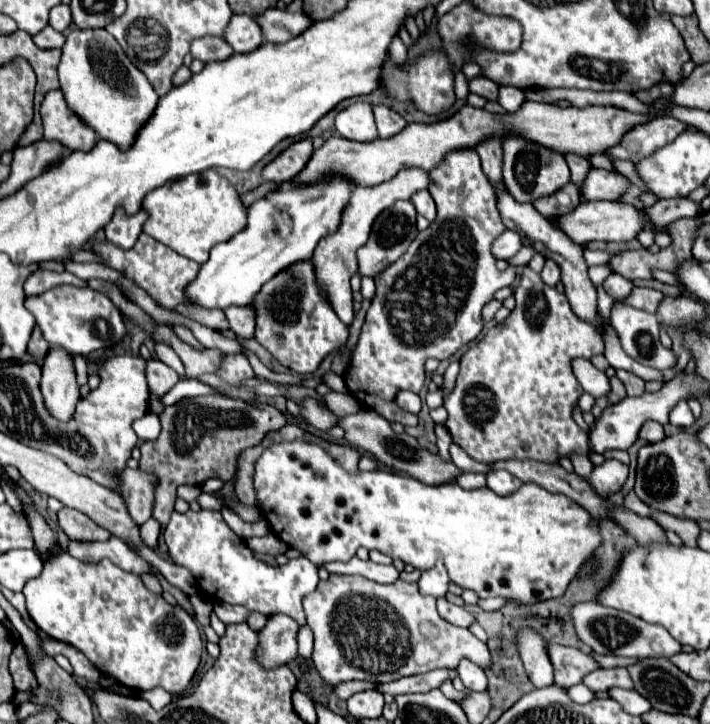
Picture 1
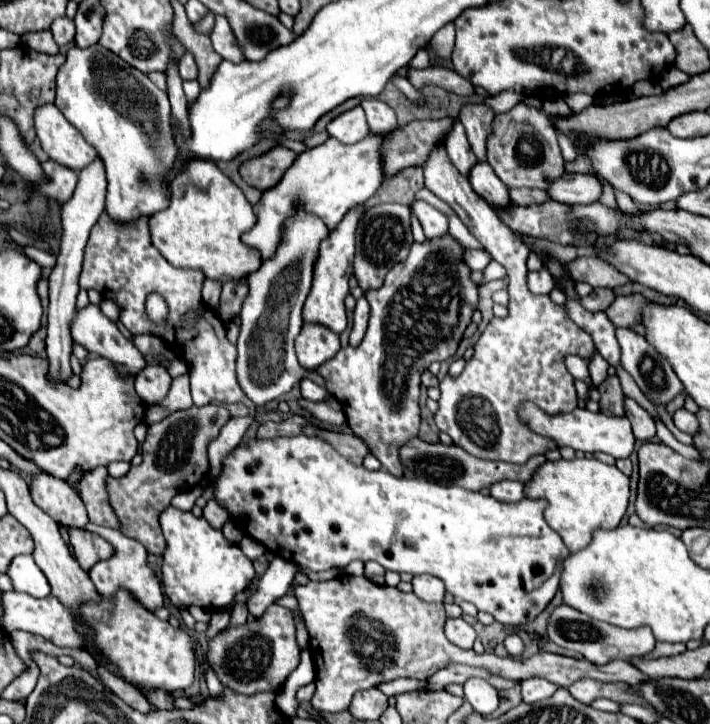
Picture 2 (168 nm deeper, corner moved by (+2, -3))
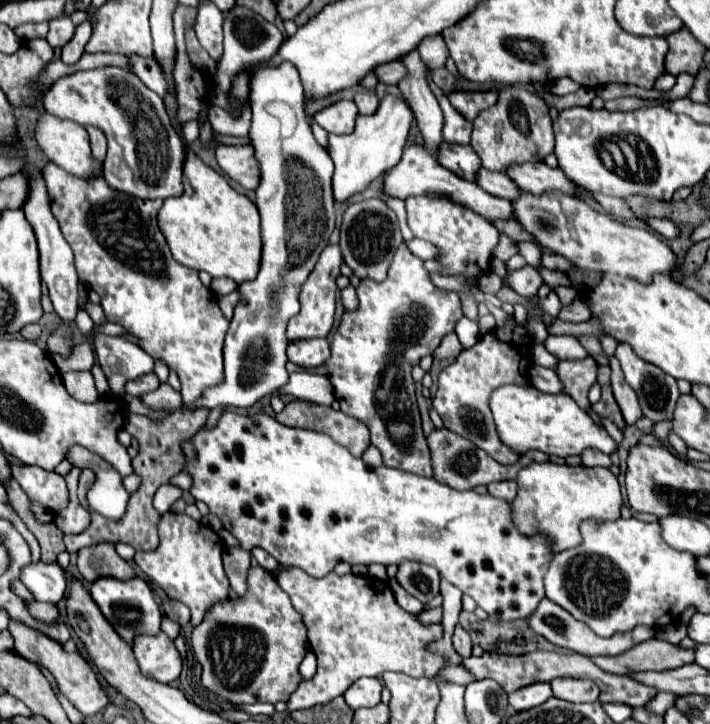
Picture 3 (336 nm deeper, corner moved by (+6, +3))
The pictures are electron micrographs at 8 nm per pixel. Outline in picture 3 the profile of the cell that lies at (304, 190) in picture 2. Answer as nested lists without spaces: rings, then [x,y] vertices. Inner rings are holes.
[[[386,94],[380,100],[380,106],[374,114],[370,116],[358,116],[356,118],[356,128],[350,136],[328,136],[330,140],[330,158],[334,162],[334,178],[332,178],[332,188],[334,188],[334,200],[344,202],[350,196],[366,190],[366,186],[382,176],[386,170],[396,166],[402,158],[402,148],[408,140],[410,124],[412,124],[412,108],[402,96]]]

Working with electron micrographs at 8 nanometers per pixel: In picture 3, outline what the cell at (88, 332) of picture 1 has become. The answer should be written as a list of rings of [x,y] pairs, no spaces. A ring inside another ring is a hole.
[[[94,334],[94,350],[112,392],[118,396],[124,394],[126,380],[154,372],[154,358],[124,338]]]

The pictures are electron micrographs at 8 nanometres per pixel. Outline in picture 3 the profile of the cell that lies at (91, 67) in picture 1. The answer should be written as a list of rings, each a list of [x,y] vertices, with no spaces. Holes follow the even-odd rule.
[[[98,68],[60,78],[44,94],[44,110],[56,118],[98,126],[108,138],[104,180],[112,190],[136,198],[170,198],[182,194],[186,144],[174,130],[164,102],[126,68]]]

